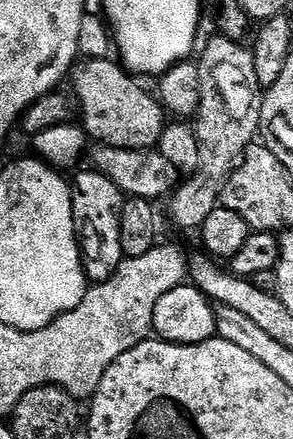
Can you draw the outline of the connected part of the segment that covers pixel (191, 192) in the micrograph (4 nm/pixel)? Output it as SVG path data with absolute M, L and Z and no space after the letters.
M220 34L205 44L201 60L196 61L201 101L197 107L195 127L199 138L199 174L178 183L168 197L169 216L181 228L200 229L203 222L219 206L221 190L233 169L241 163L246 148L258 139L261 126L263 89L255 75L252 51L239 41Z

